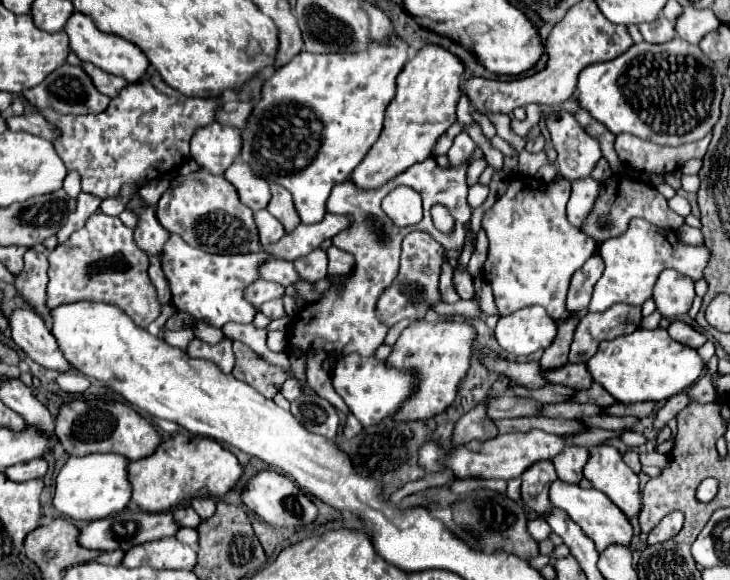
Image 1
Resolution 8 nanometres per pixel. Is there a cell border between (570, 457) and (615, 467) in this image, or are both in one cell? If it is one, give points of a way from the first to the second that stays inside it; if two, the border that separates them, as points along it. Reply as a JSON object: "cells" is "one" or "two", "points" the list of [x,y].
{"cells":"two","points":[[584,477],[582,475],[582,471],[589,457],[588,449]]}

